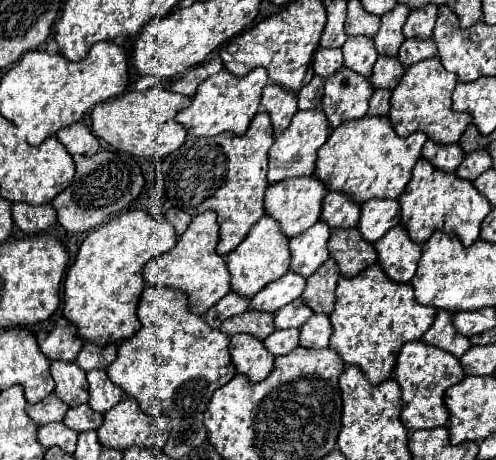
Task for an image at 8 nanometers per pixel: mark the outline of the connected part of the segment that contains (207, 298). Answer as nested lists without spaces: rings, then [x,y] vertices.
[[[208,210],[208,212],[202,212],[196,218],[192,218],[188,230],[178,238],[178,244],[170,252],[156,258],[160,270],[158,270],[156,278],[148,278],[148,282],[156,284],[156,286],[178,288],[178,290],[186,292],[192,312],[202,316],[214,304],[218,304],[230,290],[230,272],[226,268],[224,256],[220,256],[216,252],[216,246],[218,246],[216,212]]]

